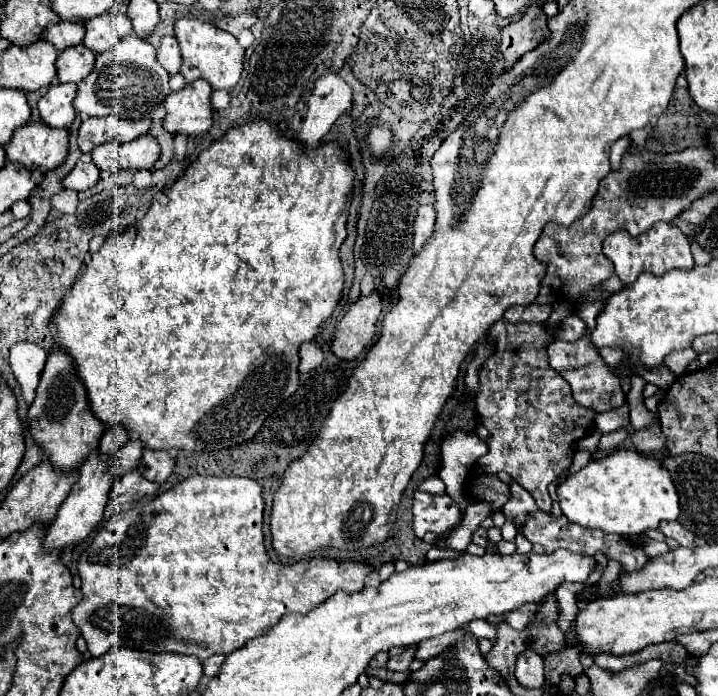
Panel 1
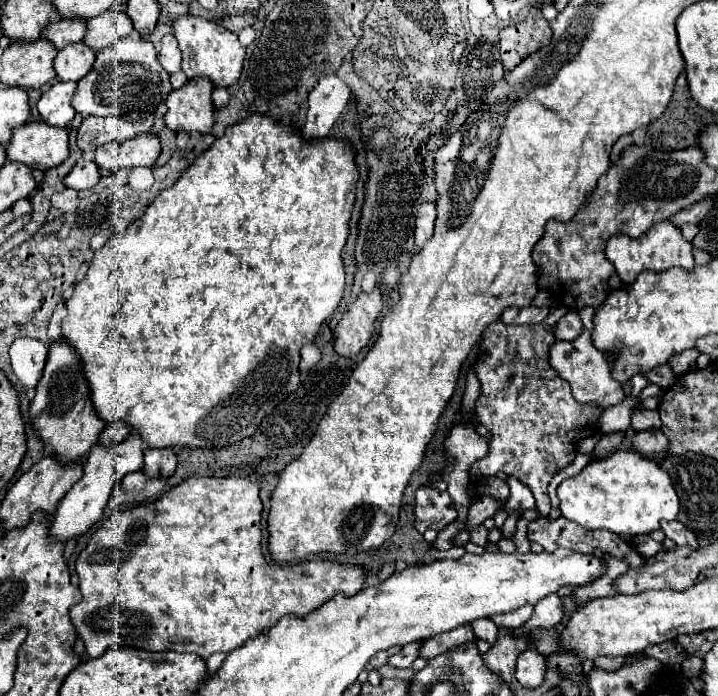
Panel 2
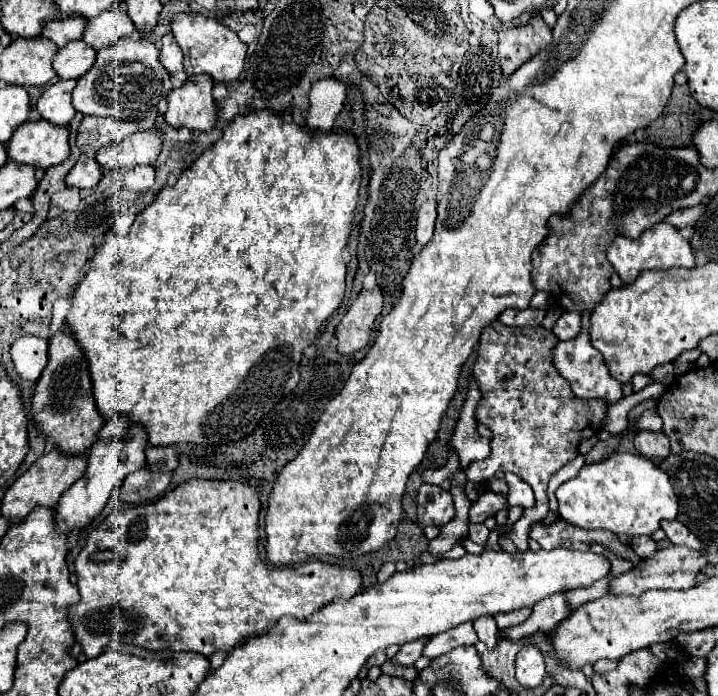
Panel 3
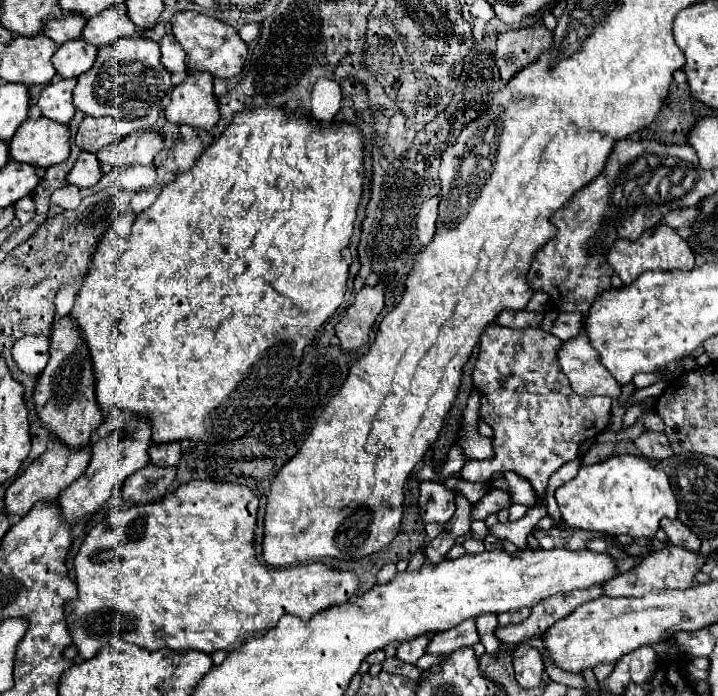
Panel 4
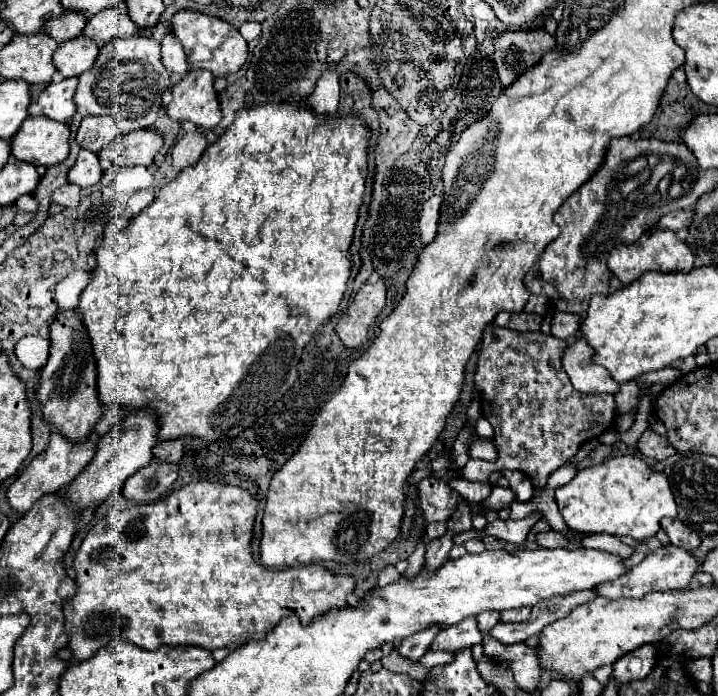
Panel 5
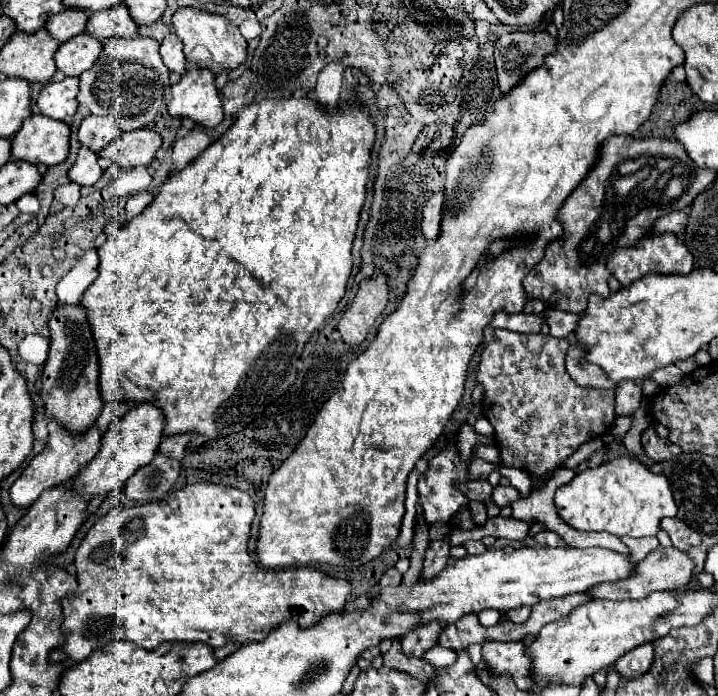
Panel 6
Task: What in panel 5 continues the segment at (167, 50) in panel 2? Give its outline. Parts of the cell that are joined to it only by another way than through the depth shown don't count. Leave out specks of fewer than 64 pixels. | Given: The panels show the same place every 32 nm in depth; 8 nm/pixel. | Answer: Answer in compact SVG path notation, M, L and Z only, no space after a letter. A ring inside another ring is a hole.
M170 32L162 40L162 64L166 66L168 72L176 74L186 74L188 64L186 64L186 54L178 42L178 38Z

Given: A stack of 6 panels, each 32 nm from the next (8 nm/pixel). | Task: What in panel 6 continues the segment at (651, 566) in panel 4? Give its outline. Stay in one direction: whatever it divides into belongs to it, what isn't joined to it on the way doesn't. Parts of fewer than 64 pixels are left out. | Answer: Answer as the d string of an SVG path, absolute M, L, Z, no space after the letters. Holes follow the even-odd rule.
M668 546L668 548L656 548L654 552L650 552L632 572L632 576L620 580L620 582L608 582L608 584L600 584L600 586L594 586L590 590L592 598L608 598L608 600L624 600L624 598L634 598L634 600L640 600L640 598L646 598L650 592L656 592L656 590L682 590L688 586L690 578L692 578L692 572L694 572L694 562L692 558L686 554L686 552L680 552L676 550L674 546Z

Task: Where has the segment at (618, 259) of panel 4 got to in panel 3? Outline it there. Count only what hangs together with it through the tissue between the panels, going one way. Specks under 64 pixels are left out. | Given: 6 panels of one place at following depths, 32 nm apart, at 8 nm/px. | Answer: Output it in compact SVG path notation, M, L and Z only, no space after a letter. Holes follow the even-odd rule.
M660 222L660 224L652 226L650 230L646 230L636 240L614 238L614 242L606 250L606 256L608 256L610 264L614 266L614 270L618 272L618 276L622 278L624 284L632 284L640 276L640 272L644 272L644 270L668 270L668 268L674 268L674 266L694 268L692 246L668 222Z

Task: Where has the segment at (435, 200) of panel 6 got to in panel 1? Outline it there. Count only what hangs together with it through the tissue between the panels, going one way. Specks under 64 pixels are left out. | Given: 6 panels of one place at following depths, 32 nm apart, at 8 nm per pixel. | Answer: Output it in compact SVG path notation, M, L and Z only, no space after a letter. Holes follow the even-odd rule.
M420 206L418 208L418 214L416 214L416 220L414 220L414 240L412 240L412 248L414 252L418 252L424 242L432 236L434 232L434 206Z

